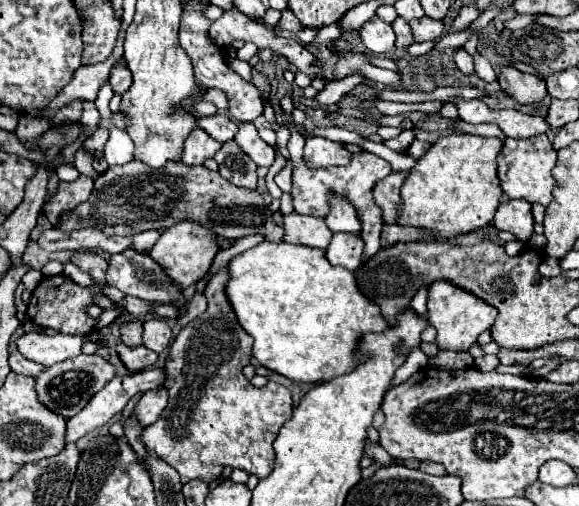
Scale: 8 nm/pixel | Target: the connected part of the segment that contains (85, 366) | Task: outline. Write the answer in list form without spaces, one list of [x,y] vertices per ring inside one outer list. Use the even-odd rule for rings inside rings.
[[[82,354],[46,368],[36,380],[36,390],[40,400],[48,408],[52,408],[54,412],[60,412],[64,418],[72,418],[88,404],[88,400],[98,390],[102,390],[114,378],[114,374],[116,374],[116,368],[106,358],[98,354]]]

